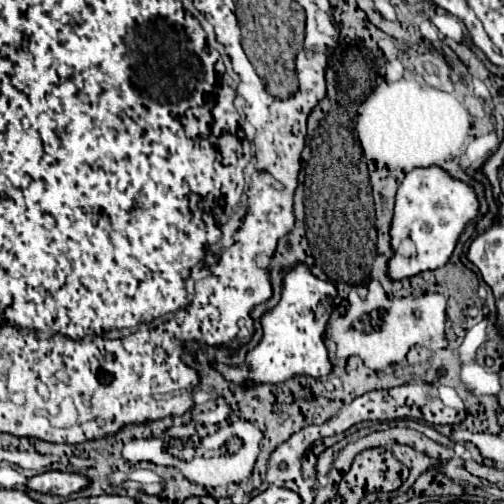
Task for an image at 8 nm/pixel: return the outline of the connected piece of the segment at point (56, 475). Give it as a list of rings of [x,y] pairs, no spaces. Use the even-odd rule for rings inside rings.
[[[46,472],[40,476],[32,476],[26,482],[28,490],[54,494],[54,496],[68,496],[72,492],[78,492],[84,488],[88,480],[80,474],[66,474],[66,472]]]

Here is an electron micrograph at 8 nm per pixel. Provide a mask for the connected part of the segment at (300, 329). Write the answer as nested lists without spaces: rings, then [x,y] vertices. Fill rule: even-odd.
[[[296,264],[284,278],[280,304],[262,316],[264,336],[260,344],[254,350],[250,350],[246,366],[230,368],[224,364],[216,364],[216,368],[222,372],[226,380],[232,380],[238,386],[244,386],[246,378],[250,378],[254,384],[262,382],[276,384],[298,374],[306,374],[312,378],[326,376],[330,372],[330,362],[326,346],[322,342],[322,332],[332,314],[334,296],[336,296],[334,284],[318,280],[306,266]]]

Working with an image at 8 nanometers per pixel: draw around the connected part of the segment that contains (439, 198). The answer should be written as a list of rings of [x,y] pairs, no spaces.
[[[436,166],[416,168],[410,174],[406,174],[406,178],[400,184],[398,194],[396,194],[394,218],[390,224],[390,246],[394,248],[394,256],[390,258],[390,264],[388,264],[390,280],[412,278],[420,272],[436,270],[436,268],[444,266],[456,246],[460,232],[472,218],[476,218],[476,212],[478,212],[478,200],[476,200],[474,192],[470,190],[470,186],[460,180],[452,180],[442,168],[436,168]]]

